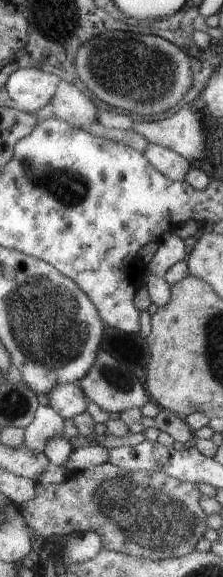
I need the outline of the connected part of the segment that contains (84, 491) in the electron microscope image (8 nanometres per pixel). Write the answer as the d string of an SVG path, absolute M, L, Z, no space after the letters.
M105 462L101 465L89 468L88 470L69 475L67 481L60 484L43 485L36 483L34 490L34 498L26 501L26 503L18 507L18 509L20 510L21 517L24 519L25 525L34 531L34 537L40 537L42 539L48 539L48 537L52 536L60 536L64 538L69 534L94 531L98 535L98 537L100 537L101 545L103 546L104 550L111 550L136 558L147 558L148 560L161 561L167 558L180 558L181 556L191 553L193 550L195 550L197 542L201 538L203 538L204 532L207 528L206 515L199 507L199 500L201 499L201 494L200 491L198 491L197 485L189 482L177 481L176 479L173 479L172 477L169 477L168 475L165 475L161 472L126 472L120 470L118 467L113 467L111 464Z

